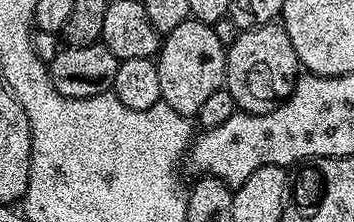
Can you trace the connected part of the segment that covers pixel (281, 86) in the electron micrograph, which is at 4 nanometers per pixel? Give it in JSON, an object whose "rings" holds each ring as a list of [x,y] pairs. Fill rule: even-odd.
{"rings":[[[279,22],[248,28],[238,35],[227,48],[225,86],[233,94],[236,109],[253,114],[271,112],[290,98],[301,75],[297,50],[293,50],[293,42],[289,42],[289,34]]]}

